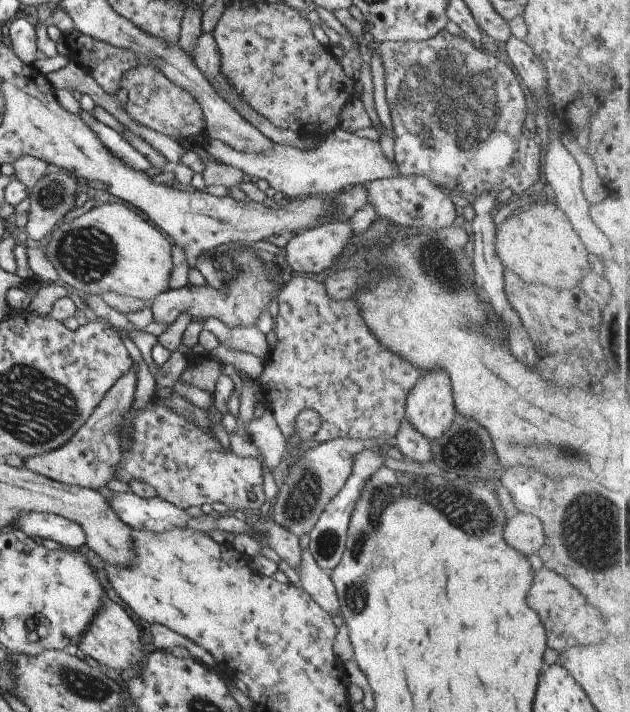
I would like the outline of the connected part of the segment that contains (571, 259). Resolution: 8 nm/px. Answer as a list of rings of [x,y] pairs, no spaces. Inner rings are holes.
[[[536,204],[509,214],[503,222],[495,225],[493,246],[503,269],[511,270],[527,284],[569,290],[577,286],[589,268],[587,250],[569,220],[555,206]]]

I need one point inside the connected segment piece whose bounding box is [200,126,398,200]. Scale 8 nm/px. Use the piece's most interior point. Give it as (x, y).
(341, 160)

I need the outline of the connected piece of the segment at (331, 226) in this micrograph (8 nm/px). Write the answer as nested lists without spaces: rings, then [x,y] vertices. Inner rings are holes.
[[[329,222],[303,232],[293,234],[293,238],[283,246],[285,255],[279,258],[280,264],[286,268],[291,268],[293,272],[299,274],[318,274],[332,266],[345,250],[345,246],[351,242],[351,228],[347,222]]]

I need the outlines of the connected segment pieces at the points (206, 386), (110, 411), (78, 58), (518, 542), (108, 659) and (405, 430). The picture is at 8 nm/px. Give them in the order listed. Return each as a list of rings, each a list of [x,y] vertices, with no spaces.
[[[190,353],[187,366],[185,366],[185,370],[179,376],[179,380],[185,382],[185,384],[189,384],[189,386],[195,386],[195,388],[200,388],[211,394],[213,393],[213,386],[215,386],[217,376],[222,374],[219,364],[219,362],[215,362],[215,360],[211,360],[210,358],[203,360],[194,357]]]
[[[132,363],[125,375],[119,376],[119,379],[115,380],[106,396],[103,396],[101,402],[95,406],[94,412],[91,412],[91,416],[83,422],[83,426],[69,440],[65,440],[65,444],[61,444],[55,450],[49,450],[45,454],[23,458],[23,467],[54,482],[91,488],[95,491],[101,486],[105,487],[107,482],[114,480],[120,441],[117,428],[119,428],[119,422],[123,420],[125,410],[131,407],[136,378],[136,365]]]
[[[75,28],[63,36],[63,41],[69,50],[69,59],[77,62],[99,89],[109,95],[117,92],[119,82],[128,69],[148,64],[131,50],[115,48],[107,42],[80,34]]]
[[[518,513],[501,526],[501,538],[507,546],[525,556],[537,554],[544,542],[543,528],[537,517]]]
[[[103,598],[99,610],[95,612],[89,626],[85,628],[83,636],[79,636],[76,646],[92,664],[98,663],[107,669],[119,670],[125,676],[136,671],[147,654],[141,650],[143,643],[140,641],[140,633],[135,624],[129,619],[125,610],[111,602],[109,598]]]
[[[405,419],[399,424],[398,432],[395,434],[395,446],[398,452],[401,452],[403,460],[419,463],[431,461],[429,441],[415,432],[415,428],[411,428],[411,424],[407,424]]]

